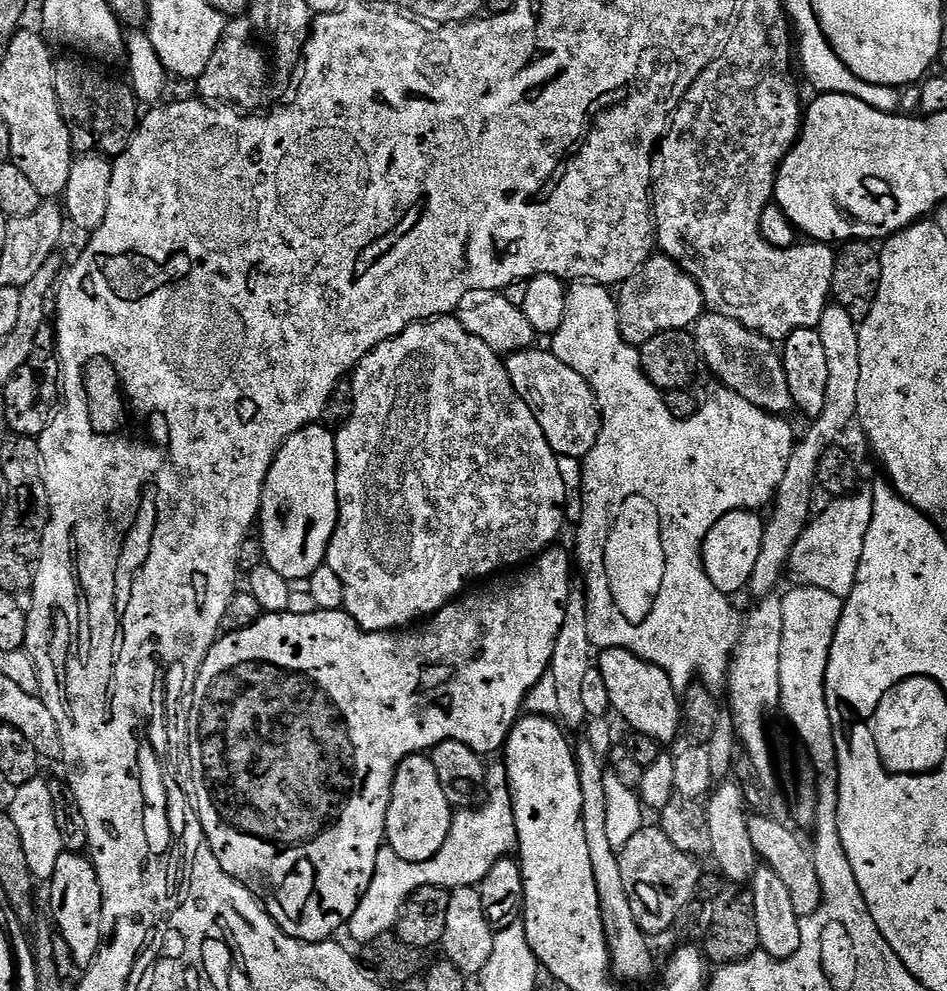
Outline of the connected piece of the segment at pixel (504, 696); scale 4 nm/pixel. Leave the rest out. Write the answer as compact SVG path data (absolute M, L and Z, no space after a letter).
M553 546L540 553L523 570L489 579L465 591L411 630L367 632L366 629L359 628L343 610L317 611L301 616L286 611L261 615L254 626L221 635L212 645L200 667L192 691L192 713L188 716L186 760L188 756L192 763L190 792L194 797L196 814L204 827L204 837L208 839L208 849L212 851L214 858L218 858L222 870L227 876L236 879L243 888L254 893L272 921L287 936L306 944L319 944L322 940L333 939L337 935L335 932L347 925L374 878L378 854L385 847L384 827L390 806L392 779L396 768L406 757L427 753L447 740L465 743L470 750L479 754L499 753L503 749L512 725L522 715L528 691L549 671L555 639L562 629L564 608L573 587L570 572L572 568L574 570L574 564L570 556L569 560L560 546Z

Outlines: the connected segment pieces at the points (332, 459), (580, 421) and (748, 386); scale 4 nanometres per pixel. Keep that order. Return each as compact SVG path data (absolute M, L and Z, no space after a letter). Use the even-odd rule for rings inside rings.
M323 423L311 424L284 442L276 451L262 490L258 532L264 535L263 563L268 564L282 578L290 582L307 581L325 563L328 546L336 529L336 438L333 429L323 428Z
M540 346L513 352L506 363L514 390L519 392L526 406L530 406L538 426L542 426L542 434L546 434L546 442L557 457L587 456L600 433L600 411L586 378L582 378L578 370L570 370L570 366L566 366L566 362L559 360L550 350L544 349L543 352Z
M705 311L696 321L694 339L703 367L708 367L720 379L717 381L723 387L738 393L742 398L746 398L746 402L758 406L763 412L771 412L773 416L784 416L788 411L793 411L784 361L773 341L742 326L742 322L734 322L734 318L726 318L710 311Z

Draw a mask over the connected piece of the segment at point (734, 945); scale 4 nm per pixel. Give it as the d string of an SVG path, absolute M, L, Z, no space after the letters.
M701 875L700 888L712 888L708 896L697 894L690 898L690 902L680 913L678 928L684 931L685 941L691 942L699 948L705 961L713 965L733 964L753 956L760 944L758 932L755 930L755 919L747 899L740 897L741 889L733 883L727 883L722 875Z

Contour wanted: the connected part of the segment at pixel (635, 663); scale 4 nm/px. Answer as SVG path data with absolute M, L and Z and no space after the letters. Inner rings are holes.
M606 648L599 653L598 667L606 682L611 711L620 715L630 727L660 744L668 744L682 728L682 704L668 673L658 665L635 656L630 650Z

